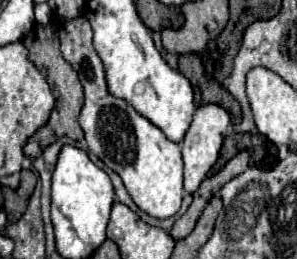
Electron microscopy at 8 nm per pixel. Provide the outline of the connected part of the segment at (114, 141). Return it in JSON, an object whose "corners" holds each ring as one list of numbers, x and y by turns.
{"corners":[[78,17,62,25,60,51,62,57,76,69,84,85,86,103,80,113,80,127,86,135,88,151,120,175,126,191,140,211,156,219,168,219,176,215,180,211,184,193,180,145,166,139,166,135,156,125,138,115,126,101,108,93,104,67,92,47,92,29,86,17]]}

